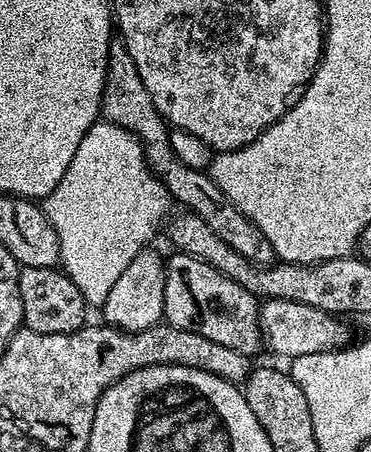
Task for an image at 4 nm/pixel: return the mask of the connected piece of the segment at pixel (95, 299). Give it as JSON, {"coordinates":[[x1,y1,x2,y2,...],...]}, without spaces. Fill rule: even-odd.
{"coordinates":[[105,120,95,122,92,128,88,128,88,132,84,132,84,140,80,140,80,148,76,148,76,156,72,156,72,164,68,164,68,172,64,172,64,180,60,180,60,184,56,184,56,188,52,188,52,192,41,203,41,208,48,216,52,228,56,228,56,236,60,240,61,269,72,280,72,284,76,284,76,288,80,288,87,307,100,308,104,304,104,300,108,300,108,292,112,292,112,284,116,284,123,265,138,255,140,249,138,230,161,231,171,213,170,206,172,207,170,193,166,190,165,184,159,180,158,175,146,163,146,152,142,141,135,134]]}

